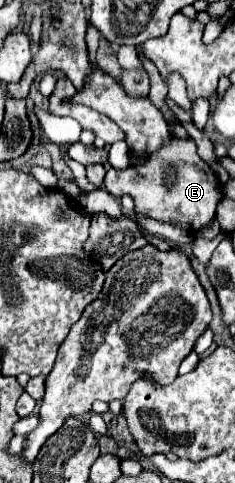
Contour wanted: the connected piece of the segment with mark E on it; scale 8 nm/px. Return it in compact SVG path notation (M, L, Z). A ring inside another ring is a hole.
M169 118L171 144L163 144L163 148L159 148L159 152L155 152L155 156L151 156L151 160L145 164L127 166L125 170L111 168L105 174L103 186L115 198L131 196L137 216L169 222L187 230L189 234L195 234L207 226L209 220L213 220L215 208L219 204L219 180L215 178L213 170L197 156L195 146L189 146L189 140L193 138L175 136L173 122L175 118ZM167 168L175 168L177 172L177 180L173 184L167 180Z

